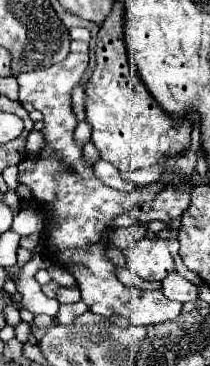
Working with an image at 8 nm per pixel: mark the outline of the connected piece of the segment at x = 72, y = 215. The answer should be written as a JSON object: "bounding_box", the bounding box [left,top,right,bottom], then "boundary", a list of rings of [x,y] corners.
{"bounding_box":[16,52,182,326],"boundary":[[[70,52],[62,62],[54,64],[52,68],[24,72],[16,76],[20,86],[20,102],[30,102],[36,110],[44,114],[42,134],[46,138],[46,146],[36,158],[36,168],[28,174],[20,174],[18,182],[26,184],[32,190],[34,200],[38,202],[40,208],[42,206],[48,208],[52,216],[60,220],[60,226],[46,232],[46,246],[54,248],[48,250],[48,256],[54,260],[54,264],[60,264],[76,278],[82,292],[82,300],[88,304],[90,312],[108,318],[112,314],[120,314],[130,318],[130,322],[138,326],[166,322],[180,314],[182,304],[164,298],[160,290],[144,292],[124,286],[114,274],[114,264],[108,262],[106,258],[106,248],[108,248],[106,234],[108,230],[114,230],[112,220],[128,212],[128,206],[154,198],[162,190],[162,186],[150,184],[144,188],[136,188],[134,192],[120,192],[102,184],[94,176],[92,166],[84,162],[84,154],[74,144],[72,138],[76,128],[76,116],[70,106],[70,92],[74,86],[78,86],[86,68],[88,68],[88,54]]]}

